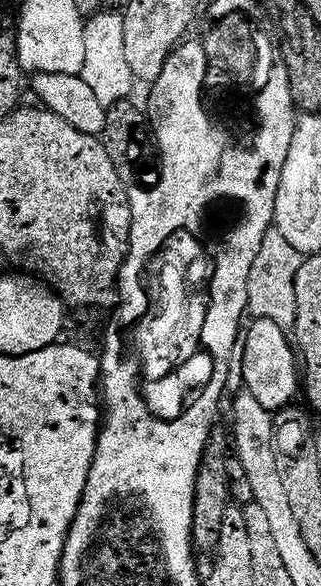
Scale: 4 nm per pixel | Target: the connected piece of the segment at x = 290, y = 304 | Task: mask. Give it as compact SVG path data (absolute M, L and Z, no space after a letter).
M273 227L267 232L264 241L261 242L261 251L257 251L257 259L249 271L247 313L254 320L277 323L277 327L281 327L284 331L294 330L297 319L297 275L301 271L304 260L304 254L299 253L297 247L293 247L293 243L289 243L289 239L285 239L285 235L281 235L279 229Z

